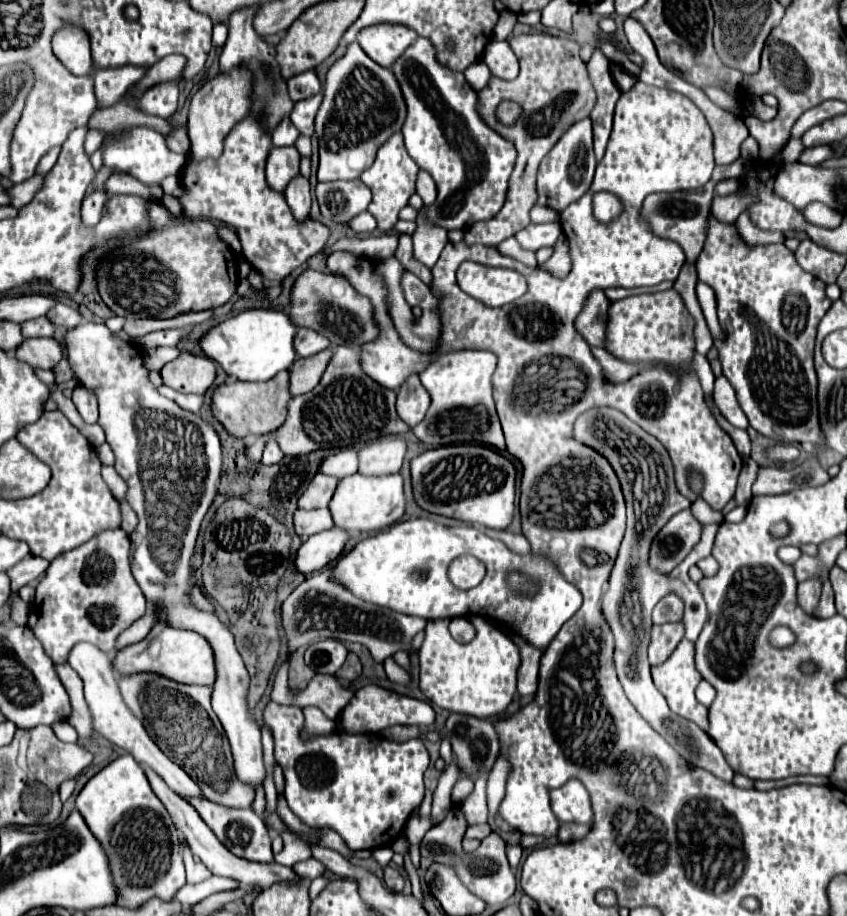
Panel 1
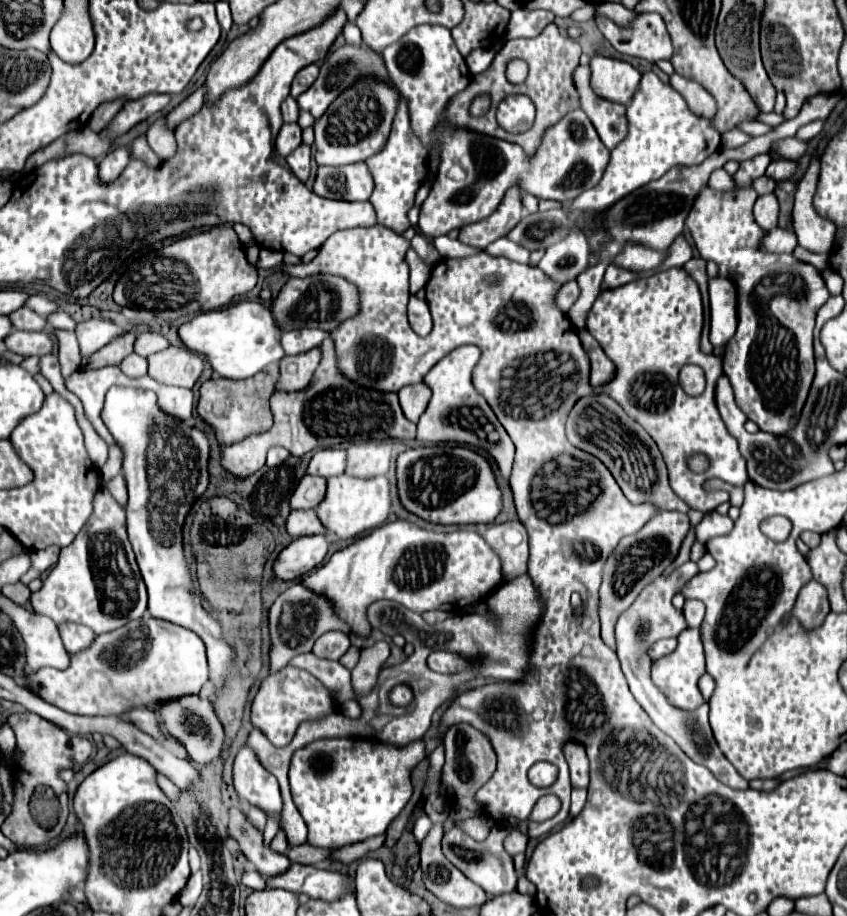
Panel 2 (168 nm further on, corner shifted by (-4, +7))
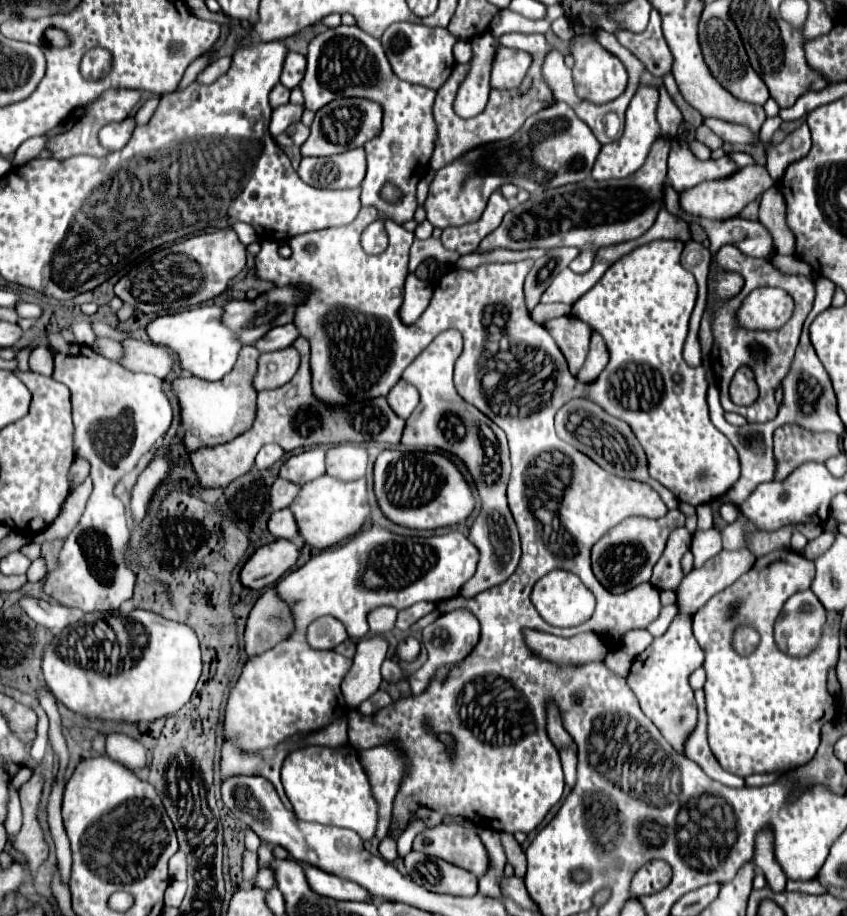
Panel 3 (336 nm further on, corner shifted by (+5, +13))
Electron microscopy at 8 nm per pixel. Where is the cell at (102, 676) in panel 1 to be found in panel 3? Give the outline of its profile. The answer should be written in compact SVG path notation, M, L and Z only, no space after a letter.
M25 597L25 599L21 599L21 607L35 623L39 623L41 627L45 627L53 633L59 633L61 629L71 625L71 609L63 607L55 601L45 601L45 599L39 601L39 599Z

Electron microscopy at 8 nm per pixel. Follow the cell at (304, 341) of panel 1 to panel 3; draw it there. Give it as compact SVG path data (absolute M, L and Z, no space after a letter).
M281 325L281 327L273 327L265 337L261 337L255 343L255 347L261 353L265 353L265 351L279 351L279 349L291 347L297 337L299 337L299 331L295 329L295 325Z

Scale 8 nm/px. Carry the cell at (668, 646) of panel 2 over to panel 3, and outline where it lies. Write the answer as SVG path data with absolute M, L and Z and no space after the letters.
M633 629L633 631L629 631L629 633L623 637L619 649L621 649L623 653L629 653L631 657L637 657L637 655L643 653L651 643L653 643L653 637L651 637L651 633L649 633L647 629Z

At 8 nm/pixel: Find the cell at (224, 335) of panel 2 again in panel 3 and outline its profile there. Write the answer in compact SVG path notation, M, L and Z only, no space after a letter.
M209 305L157 317L147 325L147 335L153 343L169 347L179 357L179 363L185 371L207 381L219 381L221 377L225 377L237 363L239 351L245 347L245 343L239 341L237 333L223 325L223 307Z

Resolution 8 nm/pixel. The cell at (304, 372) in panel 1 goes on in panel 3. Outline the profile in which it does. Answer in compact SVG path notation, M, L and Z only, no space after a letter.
M295 347L263 353L259 357L259 369L253 379L253 387L257 391L277 389L285 385L297 373L297 369L299 369L299 351Z

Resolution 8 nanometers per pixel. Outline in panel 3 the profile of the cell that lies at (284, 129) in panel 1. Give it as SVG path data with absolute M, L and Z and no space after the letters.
M277 83L269 95L269 101L271 101L271 107L277 109L281 105L287 105L289 103L289 89L285 89L281 83Z

